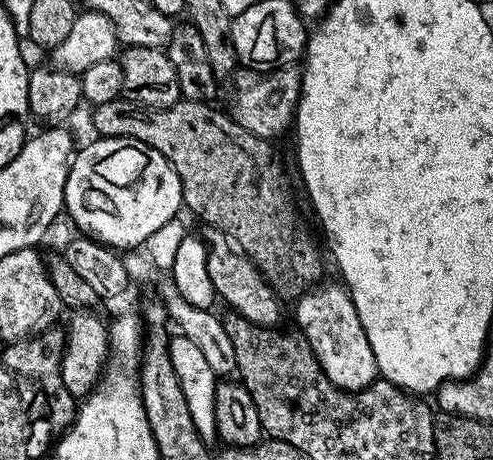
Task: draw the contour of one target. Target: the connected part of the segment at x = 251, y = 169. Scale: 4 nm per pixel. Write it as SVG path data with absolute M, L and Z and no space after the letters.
M118 97L93 107L91 113L98 136L138 139L151 145L151 149L159 149L159 153L167 157L179 177L184 206L190 207L202 219L202 224L218 227L224 235L228 235L261 270L261 276L273 286L282 300L296 301L310 290L311 285L322 282L321 255L312 237L305 232L305 223L289 196L289 187L285 184L285 167L273 148L276 146L270 140L255 137L255 133L247 133L247 129L240 127L226 112L224 115L216 111L209 103L182 101L174 107L150 109Z

